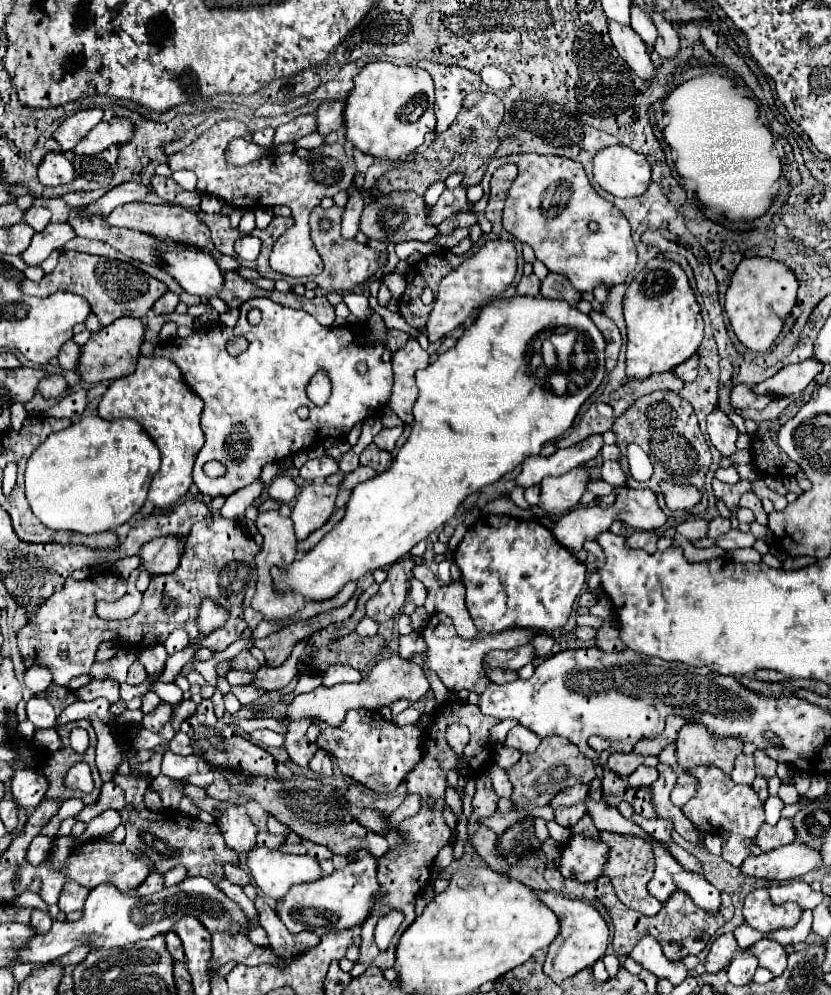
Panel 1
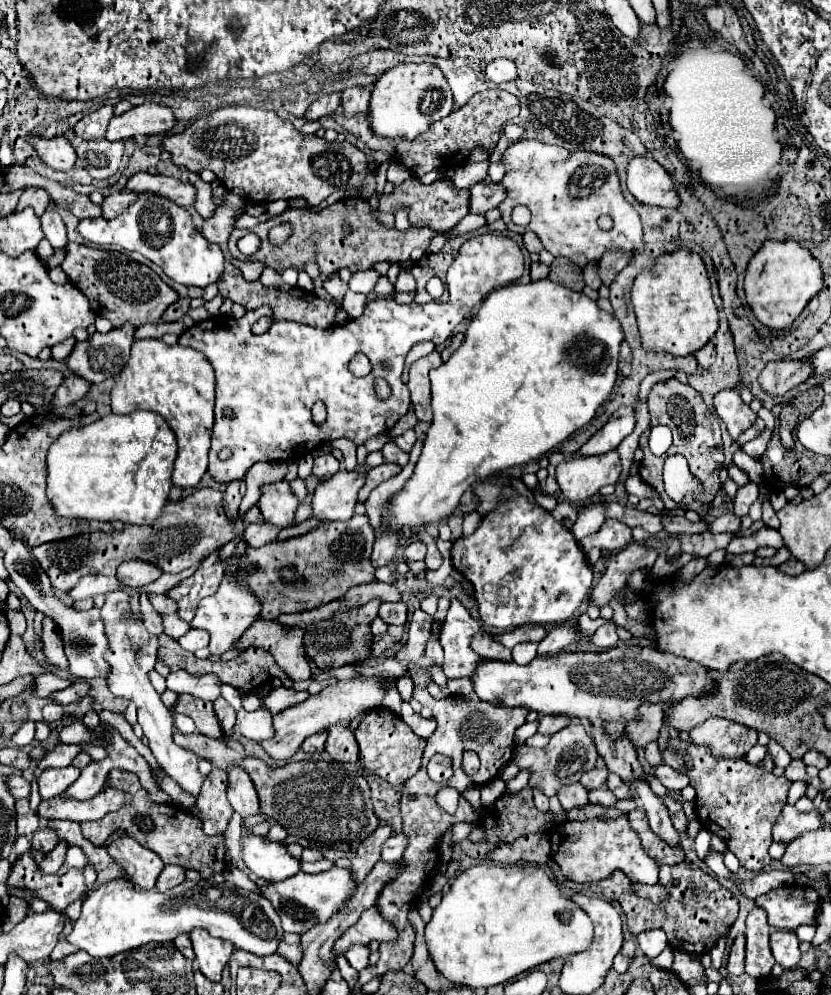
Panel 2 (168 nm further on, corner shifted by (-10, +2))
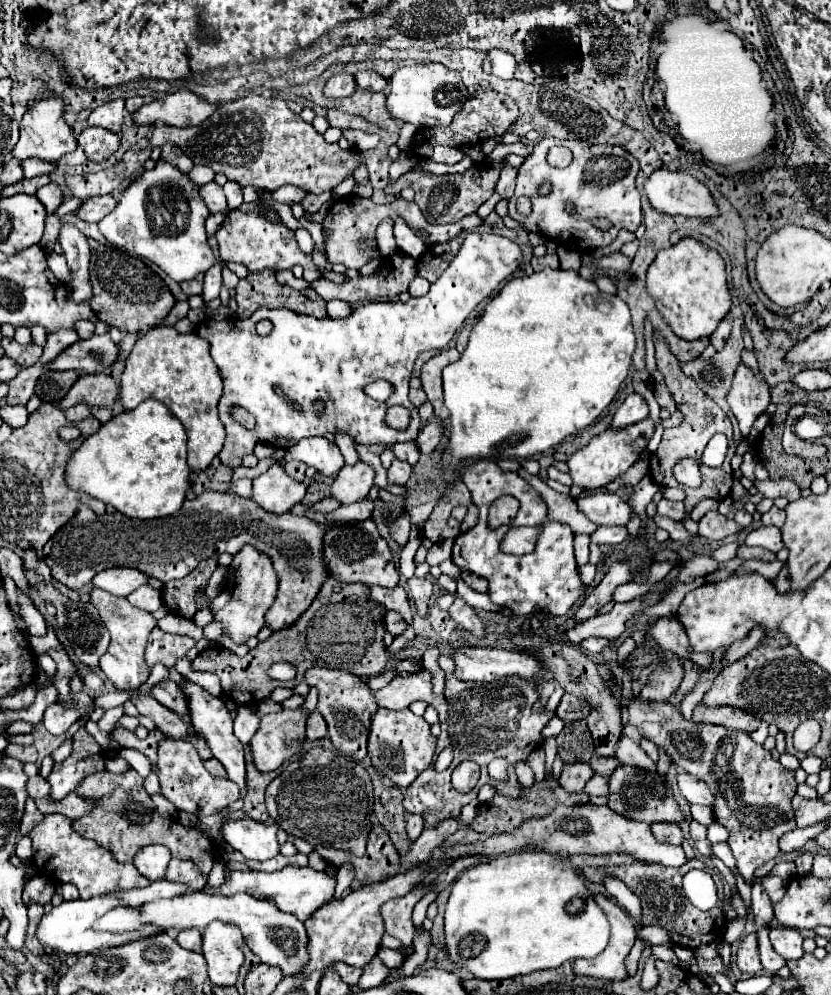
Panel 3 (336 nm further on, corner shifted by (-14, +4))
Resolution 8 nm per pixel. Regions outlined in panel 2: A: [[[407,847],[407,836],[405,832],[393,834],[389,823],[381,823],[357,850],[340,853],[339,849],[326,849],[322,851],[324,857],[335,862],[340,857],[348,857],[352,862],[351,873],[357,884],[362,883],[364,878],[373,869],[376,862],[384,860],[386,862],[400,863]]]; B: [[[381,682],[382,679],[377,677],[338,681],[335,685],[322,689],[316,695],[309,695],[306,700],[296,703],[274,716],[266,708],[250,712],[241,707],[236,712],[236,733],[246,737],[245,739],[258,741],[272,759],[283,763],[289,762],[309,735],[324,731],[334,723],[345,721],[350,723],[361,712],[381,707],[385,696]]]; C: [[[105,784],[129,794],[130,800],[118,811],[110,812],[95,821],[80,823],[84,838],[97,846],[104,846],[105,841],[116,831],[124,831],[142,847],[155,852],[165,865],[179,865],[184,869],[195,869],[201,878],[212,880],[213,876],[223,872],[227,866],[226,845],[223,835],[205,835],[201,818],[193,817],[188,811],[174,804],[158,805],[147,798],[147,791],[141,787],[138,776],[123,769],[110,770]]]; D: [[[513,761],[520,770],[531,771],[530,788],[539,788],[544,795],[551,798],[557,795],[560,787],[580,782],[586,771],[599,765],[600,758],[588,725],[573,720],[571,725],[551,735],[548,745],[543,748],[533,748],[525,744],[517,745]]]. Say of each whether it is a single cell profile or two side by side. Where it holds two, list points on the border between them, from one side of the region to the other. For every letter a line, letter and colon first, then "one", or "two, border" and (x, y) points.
A: two, border (392, 833), (380, 847), (381, 859)
B: two, border (273, 716), (273, 734), (259, 742)
C: one
D: one

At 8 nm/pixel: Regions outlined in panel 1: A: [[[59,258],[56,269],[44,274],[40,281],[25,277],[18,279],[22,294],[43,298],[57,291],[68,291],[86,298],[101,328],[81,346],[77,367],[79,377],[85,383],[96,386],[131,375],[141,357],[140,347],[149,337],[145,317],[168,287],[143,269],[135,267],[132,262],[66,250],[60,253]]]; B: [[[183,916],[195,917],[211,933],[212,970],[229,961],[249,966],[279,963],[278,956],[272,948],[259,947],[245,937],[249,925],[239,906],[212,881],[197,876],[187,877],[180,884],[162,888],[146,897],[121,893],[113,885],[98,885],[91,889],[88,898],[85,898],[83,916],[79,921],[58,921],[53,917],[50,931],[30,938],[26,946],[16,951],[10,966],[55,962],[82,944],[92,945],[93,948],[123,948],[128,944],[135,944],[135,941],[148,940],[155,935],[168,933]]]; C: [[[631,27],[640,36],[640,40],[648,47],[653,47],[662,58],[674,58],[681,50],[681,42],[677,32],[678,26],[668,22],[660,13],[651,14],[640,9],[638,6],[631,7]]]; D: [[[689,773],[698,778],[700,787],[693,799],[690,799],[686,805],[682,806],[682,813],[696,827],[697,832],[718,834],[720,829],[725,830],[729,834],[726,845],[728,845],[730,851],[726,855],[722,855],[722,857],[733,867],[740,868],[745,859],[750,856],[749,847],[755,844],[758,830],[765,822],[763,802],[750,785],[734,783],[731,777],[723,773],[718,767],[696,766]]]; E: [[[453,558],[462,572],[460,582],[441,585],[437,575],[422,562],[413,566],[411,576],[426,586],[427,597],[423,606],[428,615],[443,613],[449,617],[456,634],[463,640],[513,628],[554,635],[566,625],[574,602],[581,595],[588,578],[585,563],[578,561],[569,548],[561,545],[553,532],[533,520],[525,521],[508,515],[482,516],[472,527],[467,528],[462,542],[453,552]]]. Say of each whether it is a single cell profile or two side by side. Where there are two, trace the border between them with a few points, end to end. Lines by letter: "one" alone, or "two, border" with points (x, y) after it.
A: two, border (144, 318), (124, 315), (107, 325), (101, 326)
B: two, border (211, 933), (213, 931), (228, 930), (244, 934)
C: two, border (651, 14), (651, 21), (657, 33), (653, 47)
D: one
E: two, border (461, 581), (464, 588), (465, 607), (475, 629), (480, 634)

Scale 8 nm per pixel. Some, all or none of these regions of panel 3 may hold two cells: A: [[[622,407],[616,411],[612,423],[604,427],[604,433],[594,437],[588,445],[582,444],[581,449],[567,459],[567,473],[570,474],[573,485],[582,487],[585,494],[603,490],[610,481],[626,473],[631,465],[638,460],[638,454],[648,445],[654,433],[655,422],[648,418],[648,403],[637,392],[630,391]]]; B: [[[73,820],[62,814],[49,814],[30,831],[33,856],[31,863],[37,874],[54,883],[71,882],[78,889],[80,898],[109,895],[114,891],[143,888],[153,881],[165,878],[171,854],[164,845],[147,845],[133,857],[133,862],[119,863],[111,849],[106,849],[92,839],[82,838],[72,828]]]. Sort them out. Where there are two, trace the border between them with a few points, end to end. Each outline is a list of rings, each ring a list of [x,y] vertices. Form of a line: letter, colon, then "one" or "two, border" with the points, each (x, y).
A: two, border (647, 418), (623, 428), (613, 429), (607, 426)
B: two, border (133, 861), (135, 868), (151, 881)

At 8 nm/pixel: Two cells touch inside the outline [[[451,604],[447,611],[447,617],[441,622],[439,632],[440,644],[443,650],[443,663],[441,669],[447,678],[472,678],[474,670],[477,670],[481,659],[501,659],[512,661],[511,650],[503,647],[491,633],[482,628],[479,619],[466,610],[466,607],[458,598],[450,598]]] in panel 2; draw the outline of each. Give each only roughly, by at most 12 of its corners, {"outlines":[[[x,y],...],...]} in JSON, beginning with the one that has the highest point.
{"outlines":[[[450,598],[439,632],[447,678],[472,678],[481,657],[471,646],[484,630]],[[486,629],[473,635],[471,646],[481,659],[513,659]]]}

